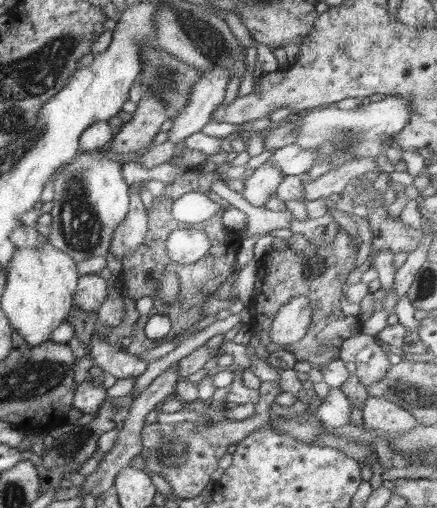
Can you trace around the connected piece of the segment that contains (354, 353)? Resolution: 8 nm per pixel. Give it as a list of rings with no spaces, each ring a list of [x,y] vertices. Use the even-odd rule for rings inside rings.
[[[357,333],[344,339],[338,347],[336,358],[356,364],[355,374],[366,389],[386,376],[393,365],[388,360],[388,351],[382,348],[376,336]]]

